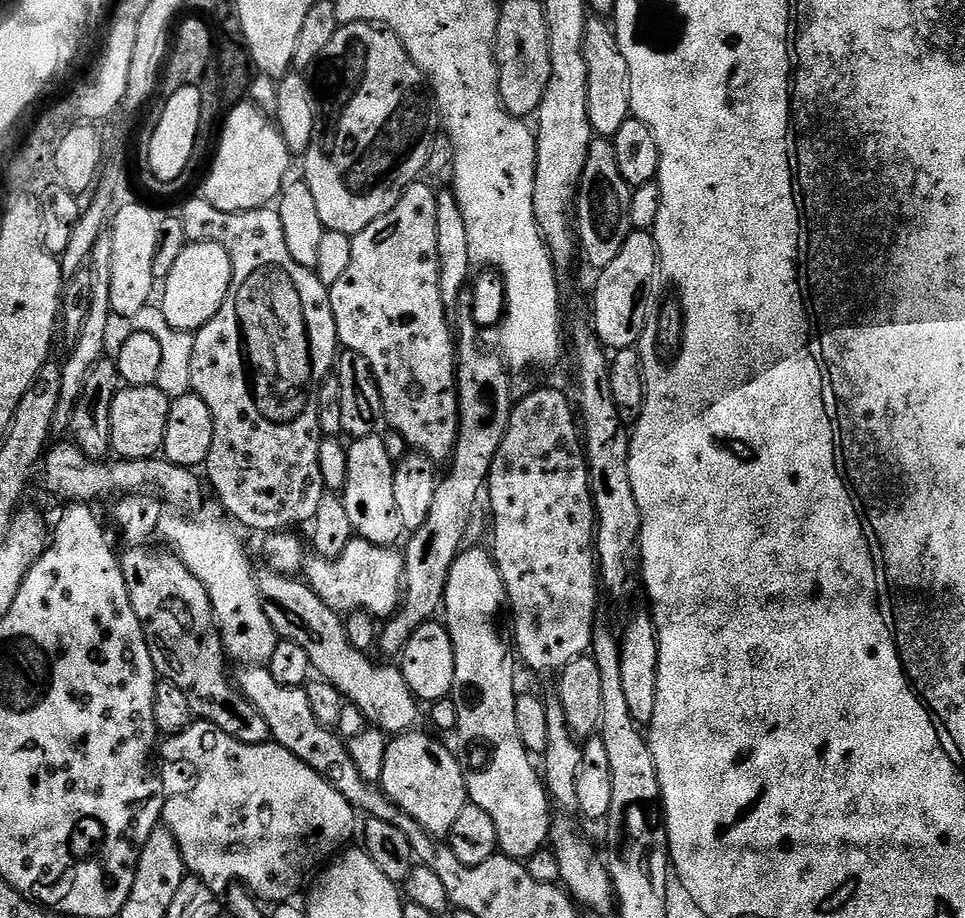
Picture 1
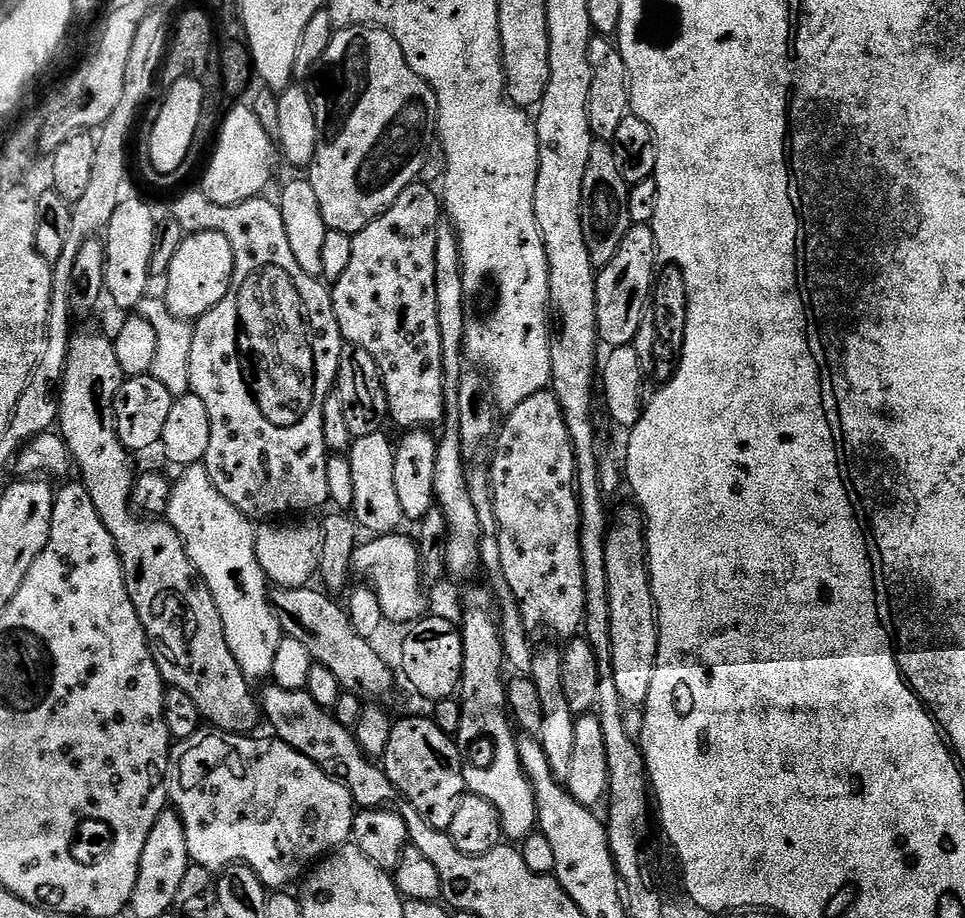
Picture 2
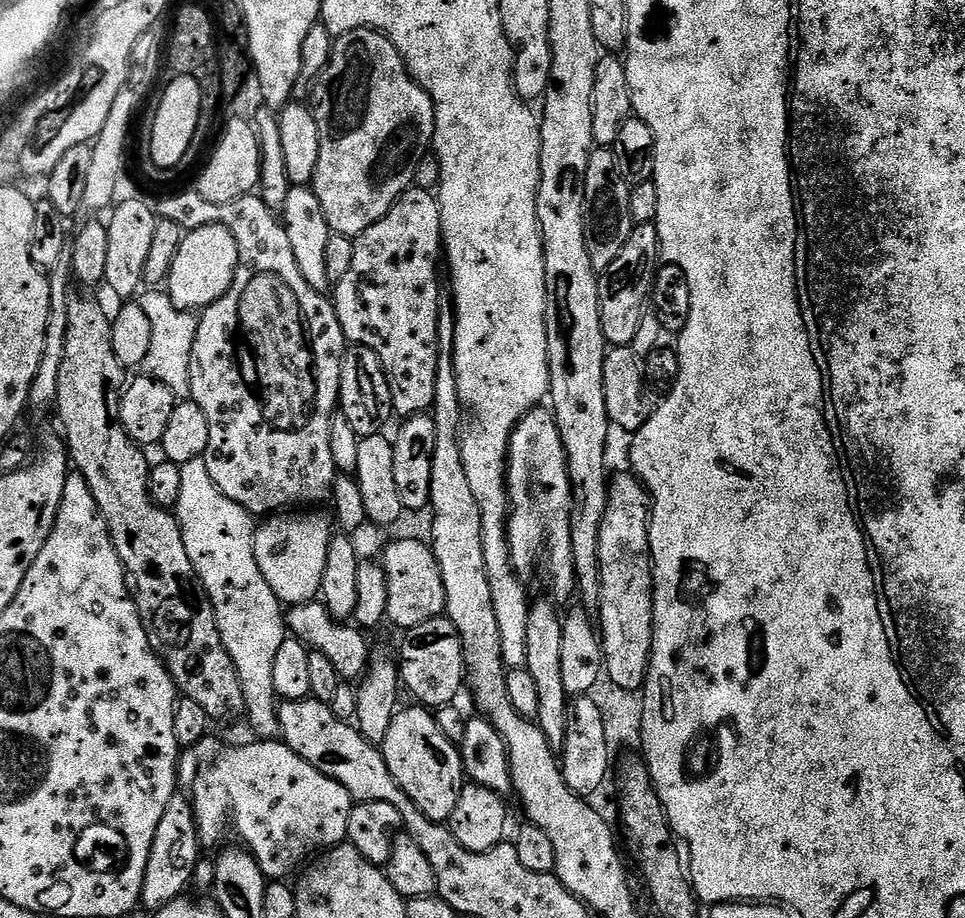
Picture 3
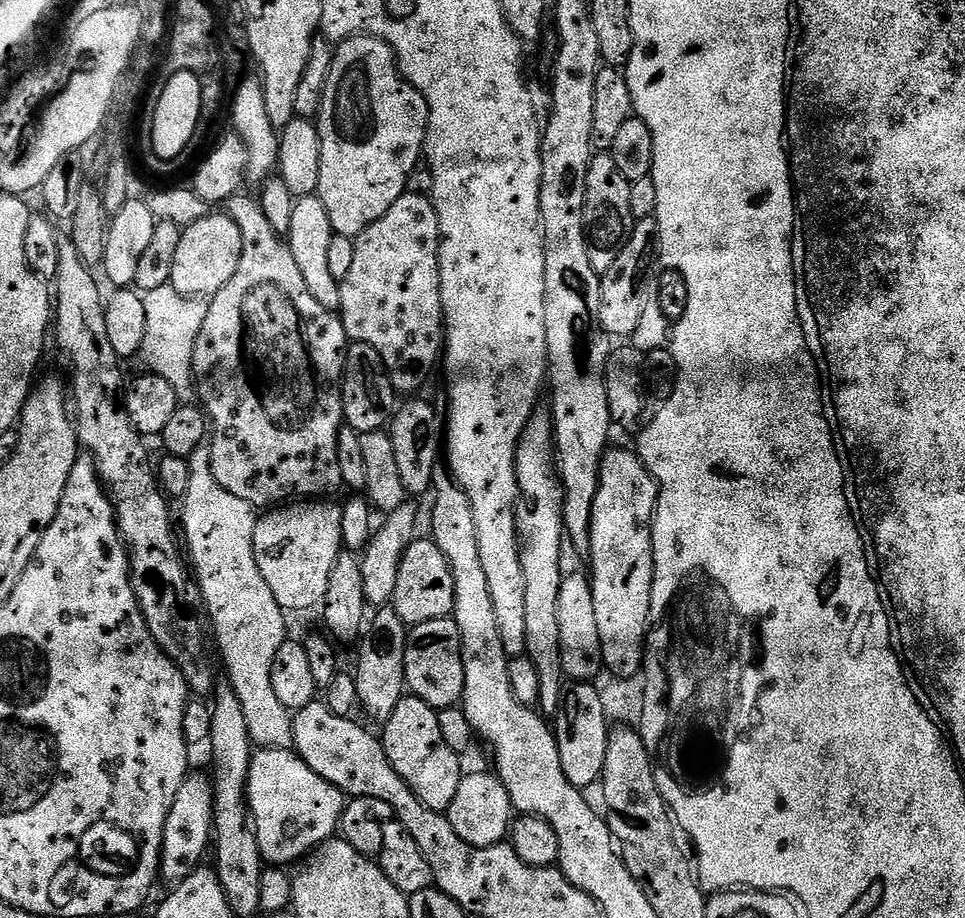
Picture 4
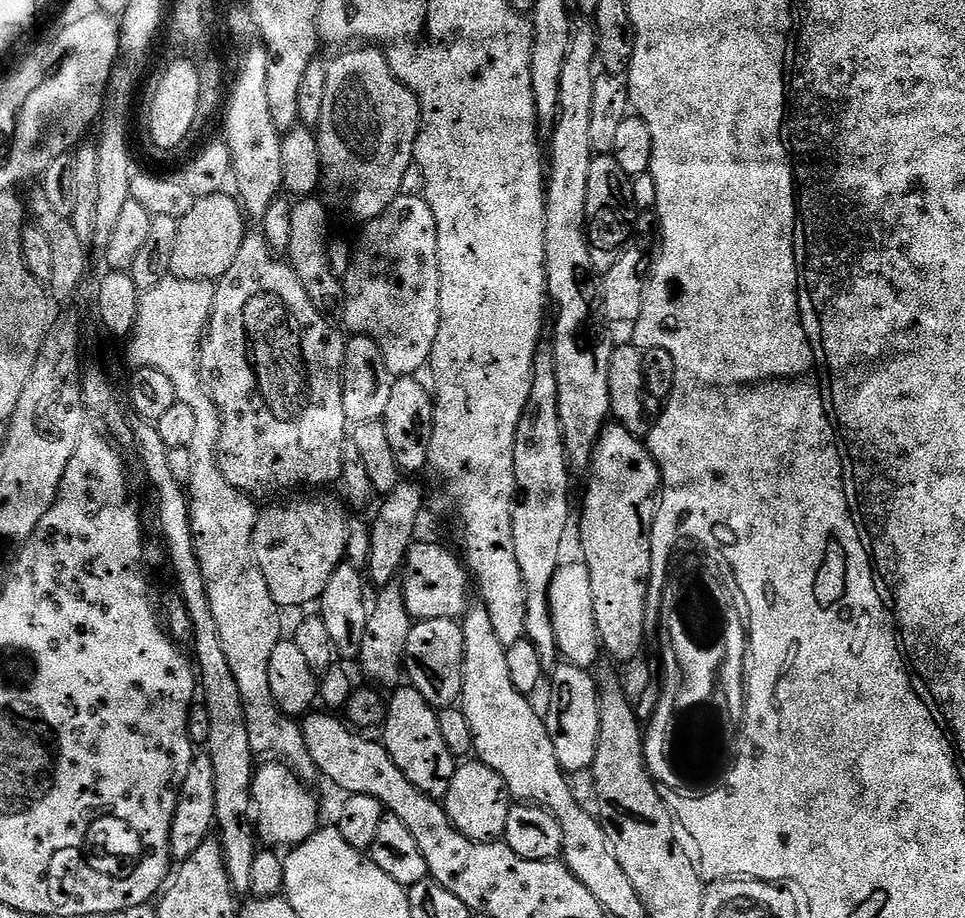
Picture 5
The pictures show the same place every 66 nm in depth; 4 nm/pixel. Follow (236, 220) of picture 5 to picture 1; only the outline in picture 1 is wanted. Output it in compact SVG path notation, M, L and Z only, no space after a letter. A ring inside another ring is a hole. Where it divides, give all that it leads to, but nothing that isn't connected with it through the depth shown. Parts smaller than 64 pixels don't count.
M189 242L185 244L182 254L178 254L178 262L174 262L174 270L162 281L164 297L158 300L162 314L166 314L166 322L180 332L200 331L218 310L222 310L222 302L226 302L226 294L230 290L232 267L230 254L218 242Z

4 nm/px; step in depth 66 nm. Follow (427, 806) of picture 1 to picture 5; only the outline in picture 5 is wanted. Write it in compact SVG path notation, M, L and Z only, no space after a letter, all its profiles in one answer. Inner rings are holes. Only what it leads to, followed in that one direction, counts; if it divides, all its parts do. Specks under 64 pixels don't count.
M411 686L397 687L386 700L382 743L390 758L394 758L394 766L398 766L398 770L402 770L402 774L414 782L418 791L433 798L442 798L446 790L450 790L450 778L454 778L458 760L450 754L438 730L436 713L437 709L426 702L426 698L422 698L418 689Z

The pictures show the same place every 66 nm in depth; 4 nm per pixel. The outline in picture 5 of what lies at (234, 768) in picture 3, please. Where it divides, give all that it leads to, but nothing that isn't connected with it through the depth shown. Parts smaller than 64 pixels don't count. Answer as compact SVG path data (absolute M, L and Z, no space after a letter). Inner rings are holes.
M264 762L255 769L252 782L254 825L259 839L268 843L265 845L295 846L310 839L316 829L321 827L320 804L308 787L295 771L283 762Z

